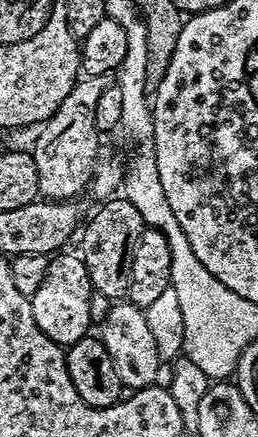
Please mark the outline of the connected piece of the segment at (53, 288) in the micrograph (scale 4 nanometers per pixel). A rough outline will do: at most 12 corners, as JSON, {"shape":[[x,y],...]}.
{"shape":[[55,255],[32,318],[69,346],[91,331],[92,289],[81,255]]}

